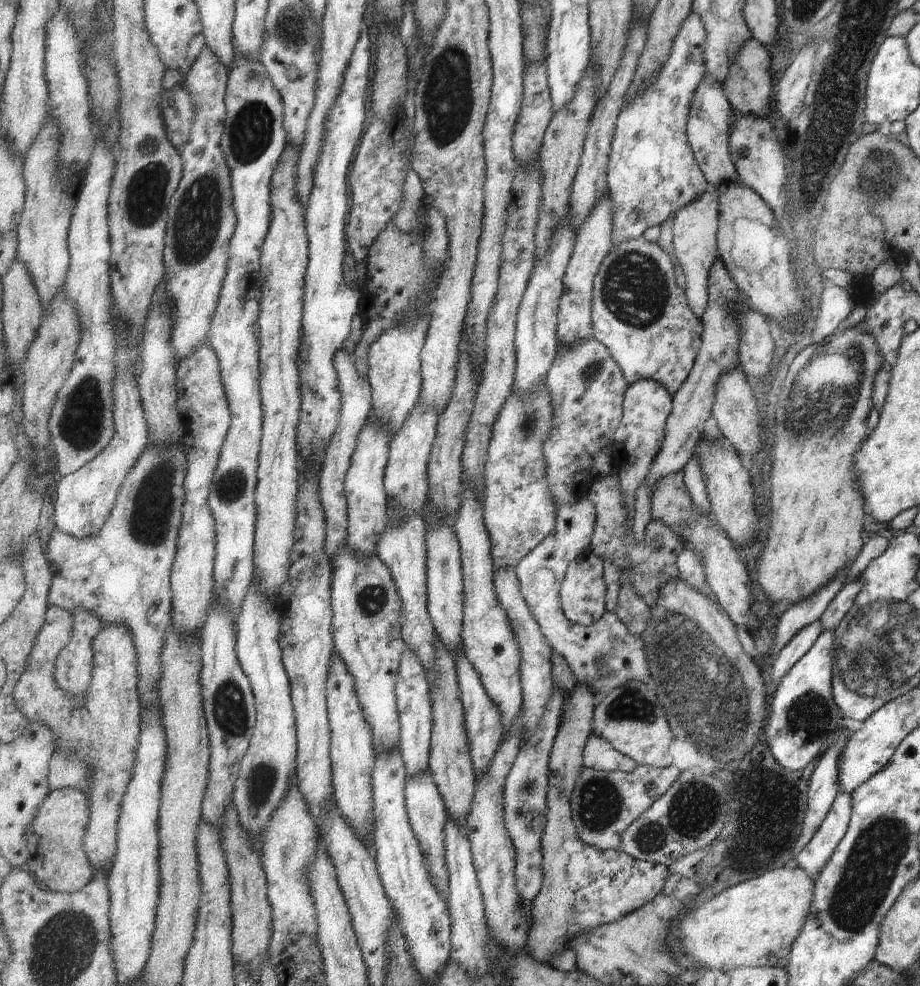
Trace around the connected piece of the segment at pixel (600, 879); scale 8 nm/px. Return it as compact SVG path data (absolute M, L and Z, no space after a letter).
M577 683L571 698L566 700L560 731L555 740L549 764L549 788L548 788L548 823L542 838L544 856L544 887L541 889L537 900L532 904L528 912L533 917L528 932L526 949L529 956L533 956L537 962L551 965L551 958L559 956L561 952L569 950L569 942L577 938L579 934L613 924L627 914L647 906L661 894L669 878L669 868L664 864L655 864L644 860L637 860L631 854L622 850L599 850L595 846L585 844L577 834L577 827L573 820L572 796L577 780L583 772L584 750L589 736L593 733L595 716L595 694L589 686Z

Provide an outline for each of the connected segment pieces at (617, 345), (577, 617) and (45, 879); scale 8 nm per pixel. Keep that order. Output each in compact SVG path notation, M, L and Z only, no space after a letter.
M641 237L613 245L594 282L592 318L592 336L611 351L613 358L623 369L629 386L641 378L649 378L663 384L671 392L671 396L679 392L696 363L703 325L689 306L686 290L677 284L673 258L659 243L647 242Z
M591 551L584 556L578 557L569 564L565 580L561 586L561 602L565 616L568 616L573 624L589 626L603 618L608 595L607 584L605 584L604 560L594 556Z
M63 788L51 791L41 804L37 820L31 824L28 846L32 856L26 869L44 887L55 892L77 894L93 880L91 860L85 852L85 840L89 830L89 801L86 793L77 788Z

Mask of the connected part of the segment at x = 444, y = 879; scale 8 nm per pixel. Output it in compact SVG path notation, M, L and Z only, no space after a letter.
M421 772L421 774L417 774L417 776L408 780L406 783L406 805L413 832L419 841L421 852L426 860L430 880L441 898L448 902L450 884L447 858L445 858L445 824L448 821L448 812L445 810L443 796L441 796L441 792L439 792L430 772Z

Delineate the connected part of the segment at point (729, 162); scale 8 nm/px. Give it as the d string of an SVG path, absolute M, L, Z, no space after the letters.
M702 76L703 80L697 84L697 92L693 96L691 114L689 115L688 139L697 159L697 164L703 170L709 187L725 186L725 184L742 185L737 176L736 166L729 153L729 134L733 132L734 110L722 92L723 85L715 80Z

